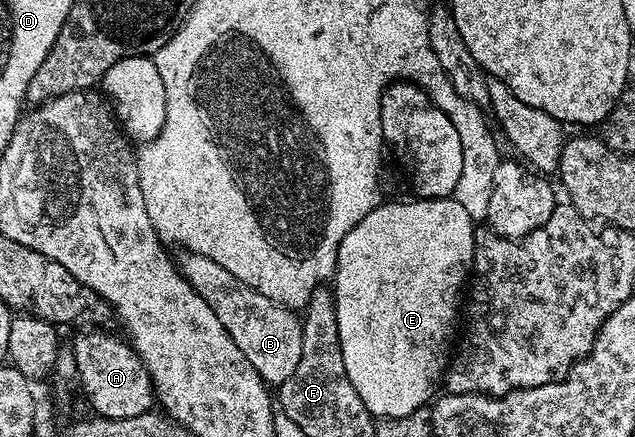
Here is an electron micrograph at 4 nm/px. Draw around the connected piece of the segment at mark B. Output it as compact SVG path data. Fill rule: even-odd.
M187 250L179 254L180 272L190 282L192 289L210 306L210 310L218 314L218 322L226 326L226 334L230 334L238 350L246 354L246 362L250 362L250 366L254 366L254 370L270 386L279 386L288 381L302 358L303 319L299 313L274 303L264 294L258 294L258 290L234 278L230 270L218 266L218 262L202 254Z

